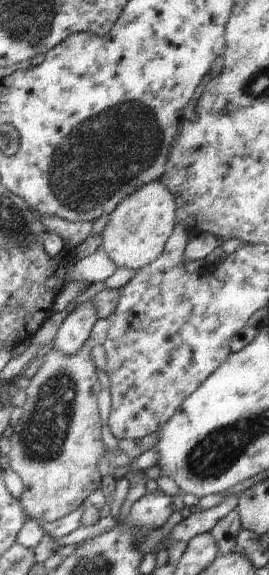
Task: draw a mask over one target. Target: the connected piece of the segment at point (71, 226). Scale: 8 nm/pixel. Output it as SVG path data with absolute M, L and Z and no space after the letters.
M37 215L50 231L56 232L63 241L63 246L69 251L76 251L94 230L94 222L68 222L60 217Z

